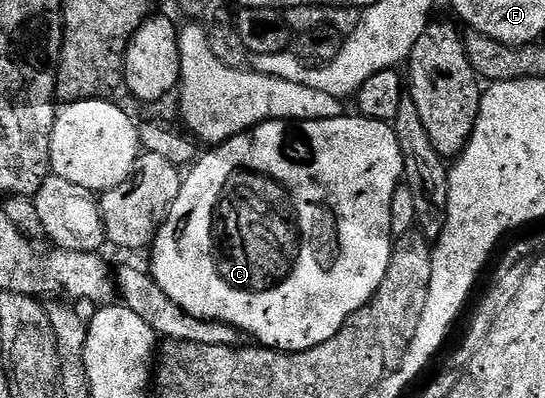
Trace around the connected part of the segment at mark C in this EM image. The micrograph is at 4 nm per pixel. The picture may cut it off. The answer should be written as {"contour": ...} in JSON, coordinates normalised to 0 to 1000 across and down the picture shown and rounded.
{"contour":[[[631,289],[611,299],[580,304],[481,304],[450,334],[411,354],[378,377],[382,384],[363,397],[341,427],[336,467],[306,535],[306,548],[292,570],[283,616],[275,618],[277,698],[343,786],[369,802],[404,807],[426,817],[440,839],[470,847],[477,869],[508,877],[516,887],[543,887],[582,872],[618,832],[662,771],[684,751],[706,681],[714,681],[714,651],[721,623],[721,593],[716,570],[716,513],[723,482],[732,475],[739,442],[739,382],[736,359],[725,337],[723,312],[708,304],[686,304],[657,289]]]}

